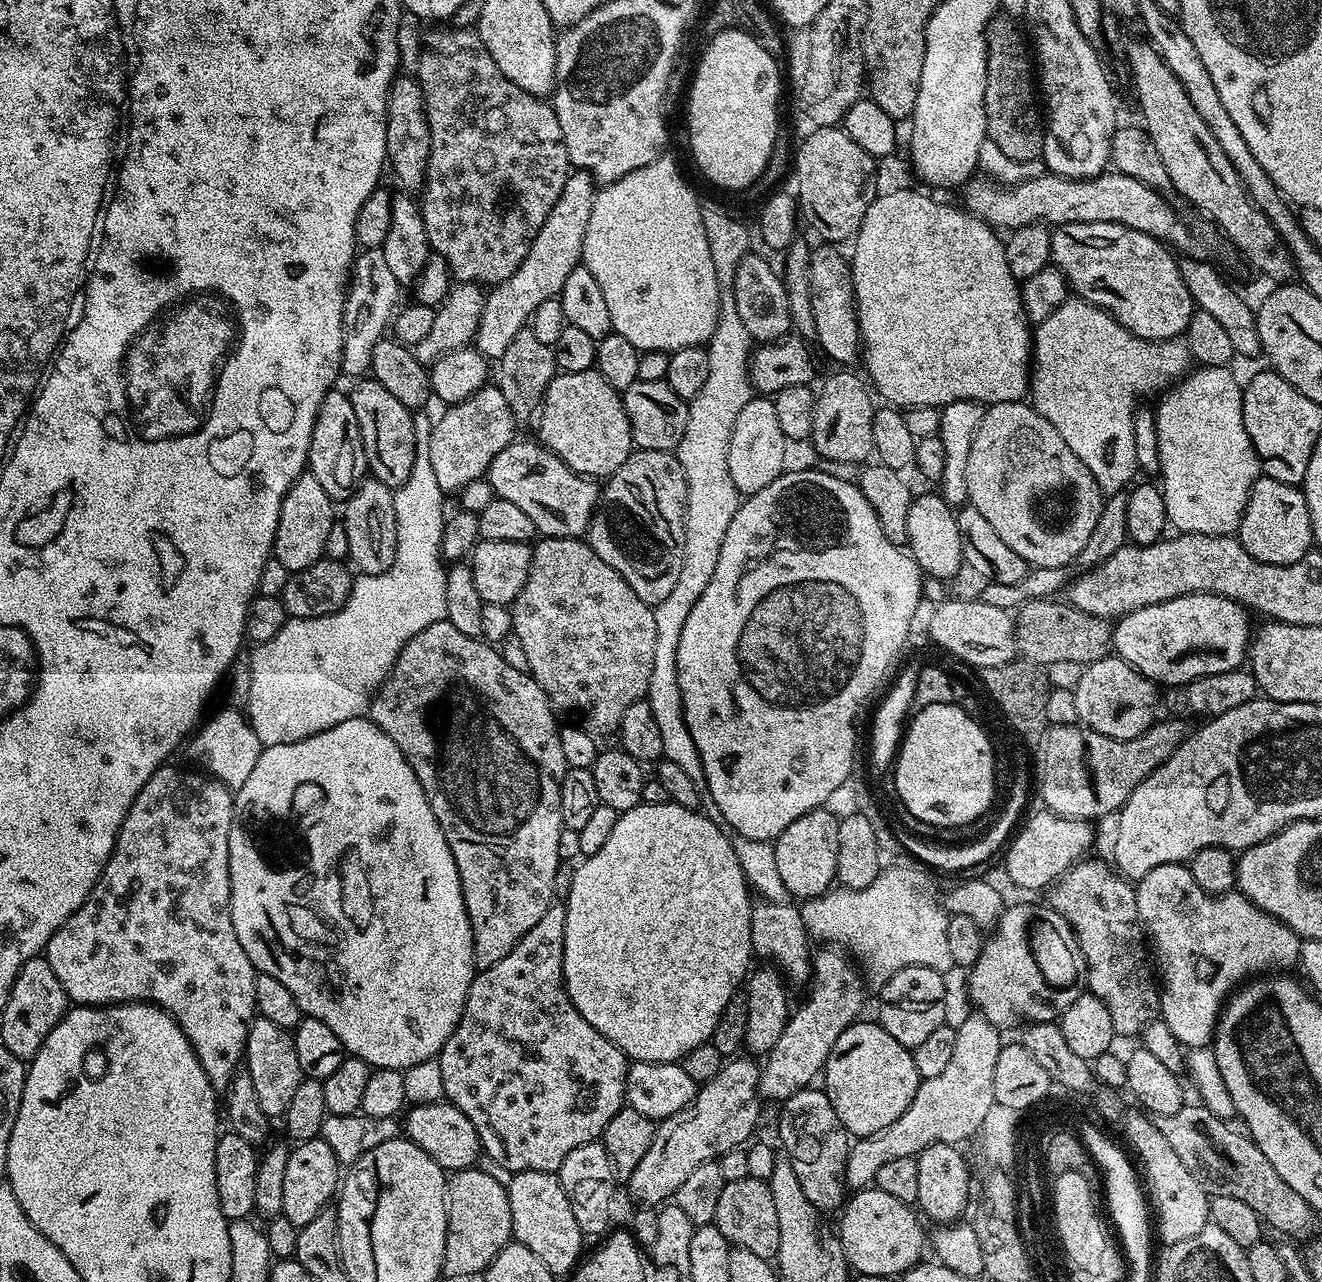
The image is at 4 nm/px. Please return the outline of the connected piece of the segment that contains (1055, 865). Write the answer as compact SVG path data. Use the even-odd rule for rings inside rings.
M1040 810L1037 816L1028 818L1019 825L1007 845L1004 868L1018 887L1044 890L1087 853L1084 851L1092 844L1093 825L1087 820L1062 818L1047 810Z

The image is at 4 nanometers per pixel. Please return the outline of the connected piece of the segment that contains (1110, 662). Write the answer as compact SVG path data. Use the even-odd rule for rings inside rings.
M1110 654L1087 665L1081 672L1084 673L1074 683L1074 702L1078 706L1078 721L1083 727L1115 740L1129 740L1138 738L1138 734L1156 723L1156 703L1160 700L1157 685L1122 657Z

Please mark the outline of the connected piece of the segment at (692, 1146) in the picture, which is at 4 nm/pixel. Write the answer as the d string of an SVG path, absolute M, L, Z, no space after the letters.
M755 1059L727 1061L712 1080L699 1085L696 1097L678 1114L656 1124L654 1142L626 1181L628 1192L644 1206L660 1206L671 1201L678 1186L702 1162L719 1161L722 1154L747 1145L760 1120L759 1093L761 1065Z

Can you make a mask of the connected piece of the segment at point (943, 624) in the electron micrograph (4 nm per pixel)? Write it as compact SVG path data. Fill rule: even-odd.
M979 598L948 600L938 605L928 620L928 632L938 647L980 670L1004 665L1016 654L1015 621L1011 613L1005 608L990 606Z

